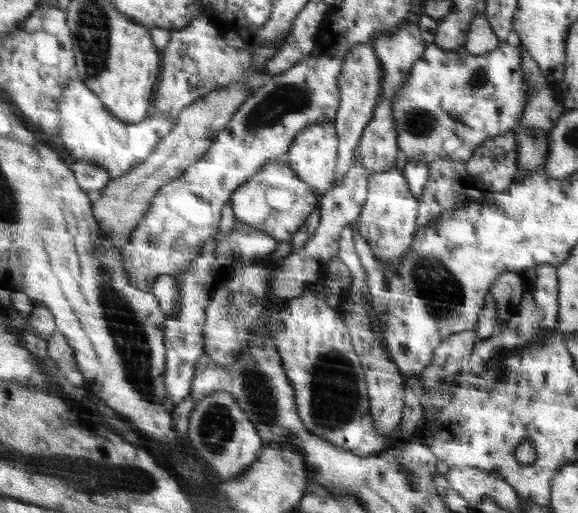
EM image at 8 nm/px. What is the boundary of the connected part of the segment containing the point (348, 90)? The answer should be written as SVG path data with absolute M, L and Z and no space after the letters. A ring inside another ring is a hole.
M356 44L350 54L344 59L338 85L342 93L338 116L335 118L335 127L339 135L338 169L335 185L342 185L342 179L350 168L354 167L356 147L363 137L364 129L370 124L374 116L376 104L379 102L379 82L383 81L382 63L376 57L370 44Z

